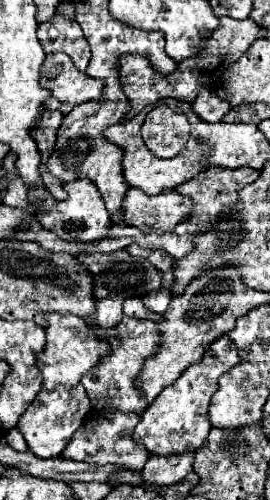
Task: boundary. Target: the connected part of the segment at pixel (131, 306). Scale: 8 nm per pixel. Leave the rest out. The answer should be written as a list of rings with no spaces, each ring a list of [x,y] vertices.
[[[133,298],[133,300],[125,300],[123,302],[123,314],[131,316],[131,318],[147,318],[147,310],[143,306],[141,298]]]

